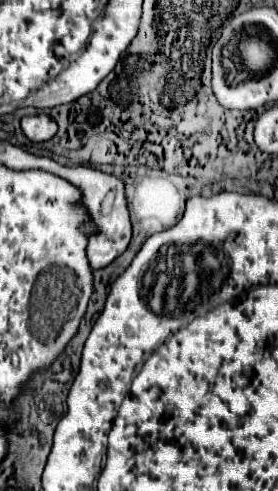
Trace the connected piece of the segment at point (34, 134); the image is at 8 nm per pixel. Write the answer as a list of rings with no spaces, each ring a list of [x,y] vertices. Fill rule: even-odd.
[[[34,115],[34,117],[22,117],[20,127],[24,131],[24,135],[32,141],[32,143],[44,143],[48,139],[52,139],[56,135],[56,121],[46,117],[46,115]]]

